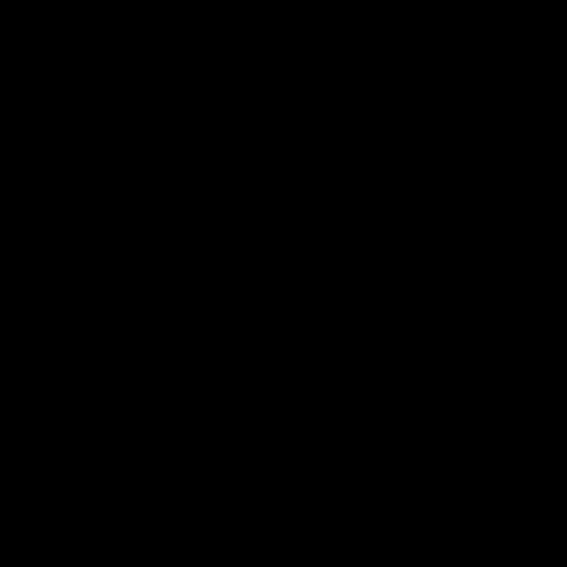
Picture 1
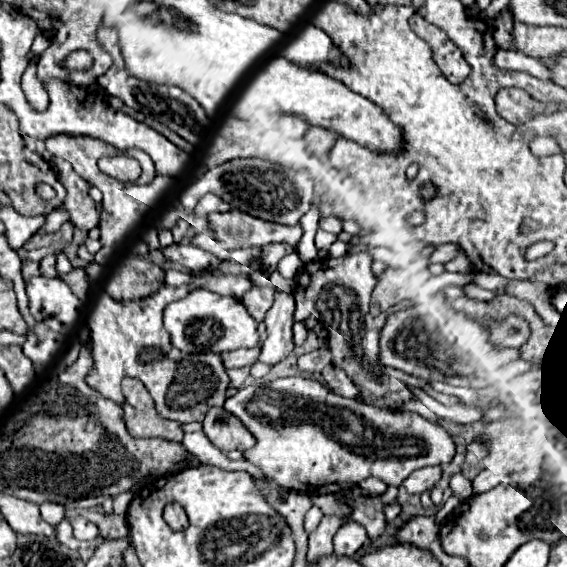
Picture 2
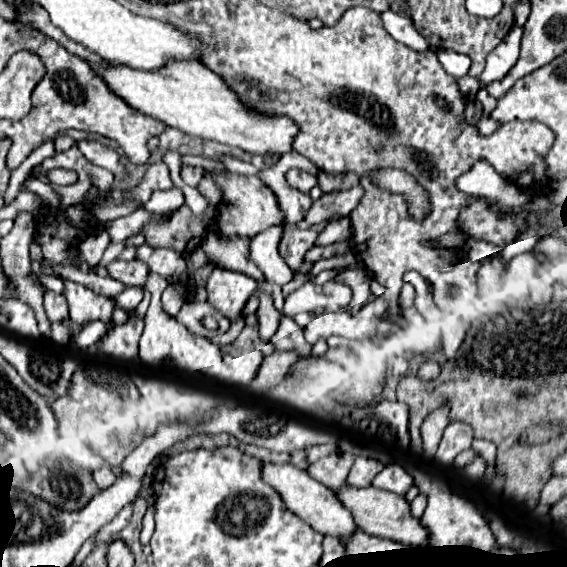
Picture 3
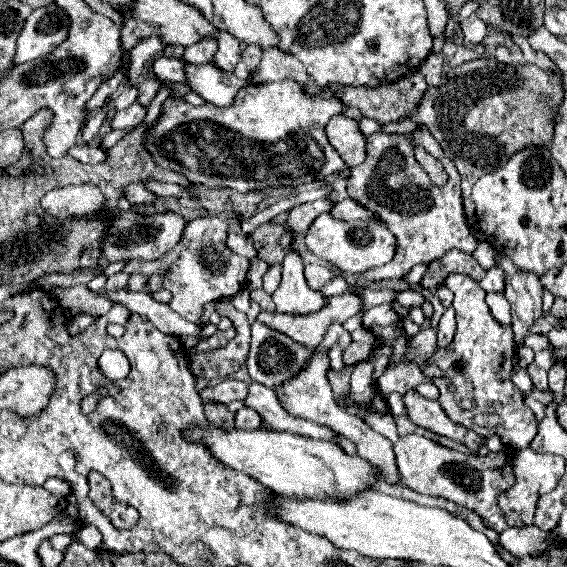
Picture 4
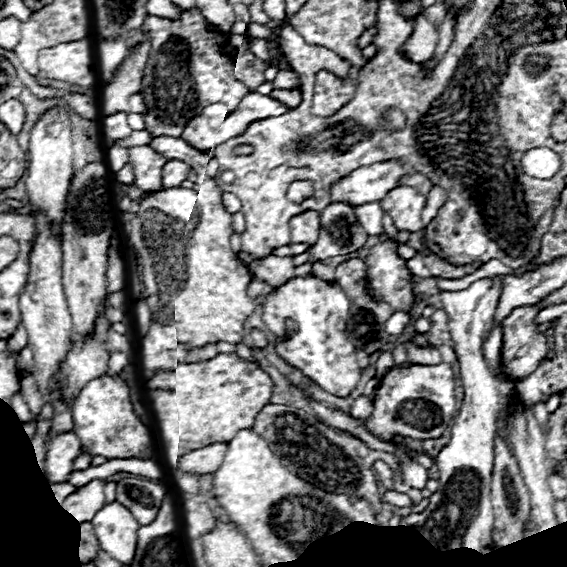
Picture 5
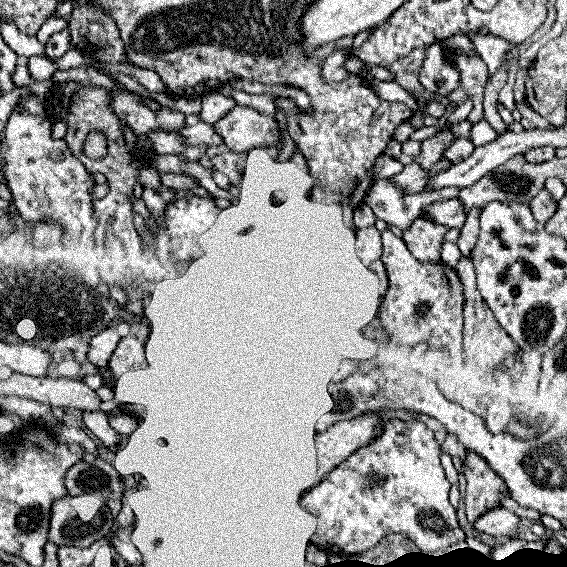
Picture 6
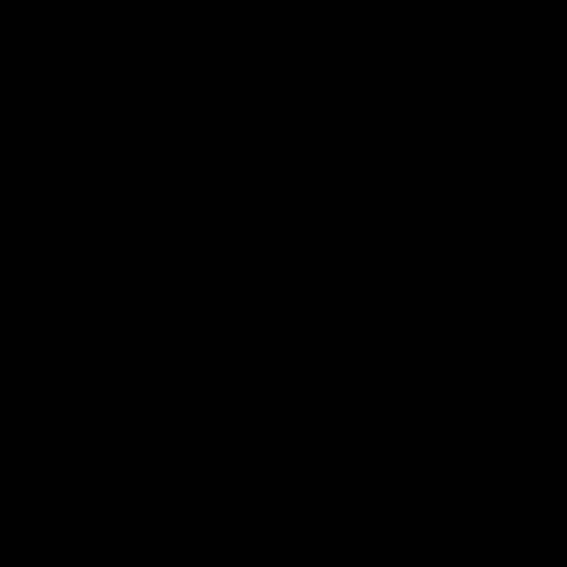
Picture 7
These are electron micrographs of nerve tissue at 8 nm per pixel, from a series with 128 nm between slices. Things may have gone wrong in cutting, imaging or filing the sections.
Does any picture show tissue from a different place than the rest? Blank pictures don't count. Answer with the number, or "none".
none

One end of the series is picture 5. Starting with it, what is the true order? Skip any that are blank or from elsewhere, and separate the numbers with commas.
5, 6, 3, 4, 2

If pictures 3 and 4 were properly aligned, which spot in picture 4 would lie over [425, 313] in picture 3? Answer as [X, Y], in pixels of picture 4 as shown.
[145, 283]

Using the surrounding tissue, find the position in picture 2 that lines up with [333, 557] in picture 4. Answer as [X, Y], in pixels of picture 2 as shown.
[254, 5]

